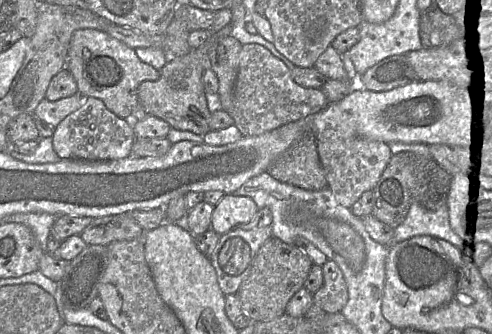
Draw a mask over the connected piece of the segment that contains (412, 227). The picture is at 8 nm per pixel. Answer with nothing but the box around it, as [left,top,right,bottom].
[392,203,462,245]

